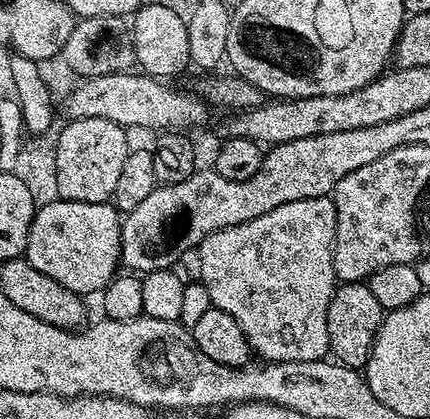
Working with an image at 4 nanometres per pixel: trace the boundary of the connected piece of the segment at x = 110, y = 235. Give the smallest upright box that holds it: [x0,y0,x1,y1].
[25,200,123,296]

